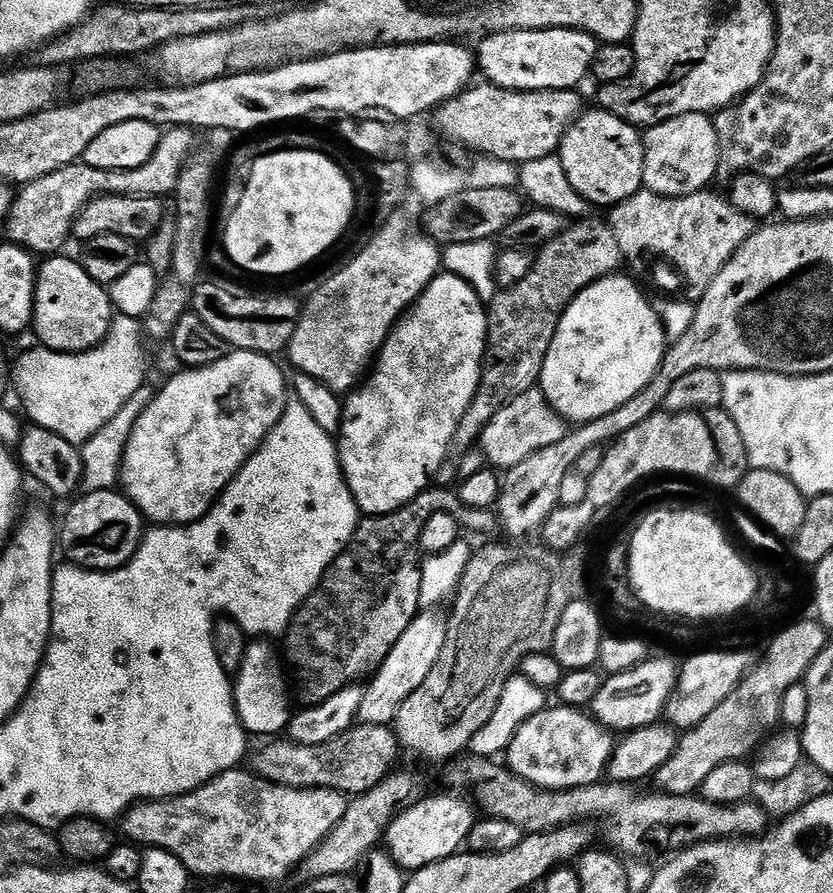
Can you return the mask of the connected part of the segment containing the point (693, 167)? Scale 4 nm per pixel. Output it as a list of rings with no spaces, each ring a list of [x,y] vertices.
[[[688,113],[682,117],[670,118],[669,121],[647,129],[642,139],[646,172],[650,177],[651,187],[666,190],[671,197],[686,196],[705,189],[702,186],[704,150],[714,158],[714,162],[722,162],[722,138],[705,113]]]

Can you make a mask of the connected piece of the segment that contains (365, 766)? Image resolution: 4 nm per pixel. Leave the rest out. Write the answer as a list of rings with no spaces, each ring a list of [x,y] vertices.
[[[360,724],[346,738],[328,747],[296,744],[287,738],[276,738],[256,756],[256,768],[269,784],[292,788],[331,788],[355,798],[378,787],[384,770],[393,765],[395,731],[389,725]]]

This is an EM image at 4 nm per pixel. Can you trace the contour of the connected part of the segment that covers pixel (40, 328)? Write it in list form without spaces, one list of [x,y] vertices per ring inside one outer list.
[[[53,255],[38,268],[36,278],[36,314],[34,333],[43,347],[52,352],[80,353],[82,346],[82,288],[96,288],[99,283],[86,274],[83,263],[67,260],[67,255]]]

